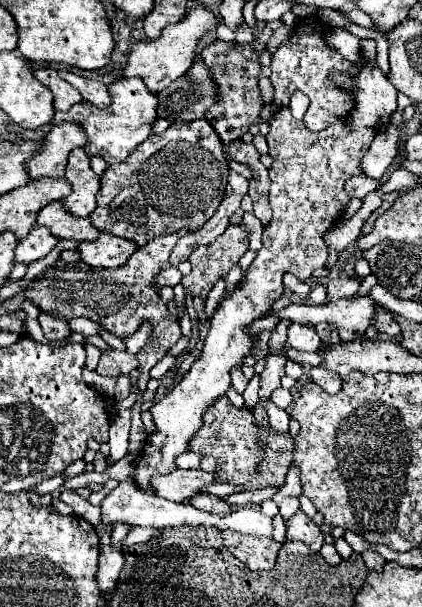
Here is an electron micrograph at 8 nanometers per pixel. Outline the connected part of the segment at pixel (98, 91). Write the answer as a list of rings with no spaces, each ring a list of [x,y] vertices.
[[[58,70],[58,76],[64,78],[66,82],[70,82],[86,102],[98,106],[98,108],[108,108],[110,106],[110,94],[108,94],[108,88],[102,84],[102,82],[96,82],[96,80],[90,80],[90,78],[82,78],[82,76],[76,76],[68,70]]]

